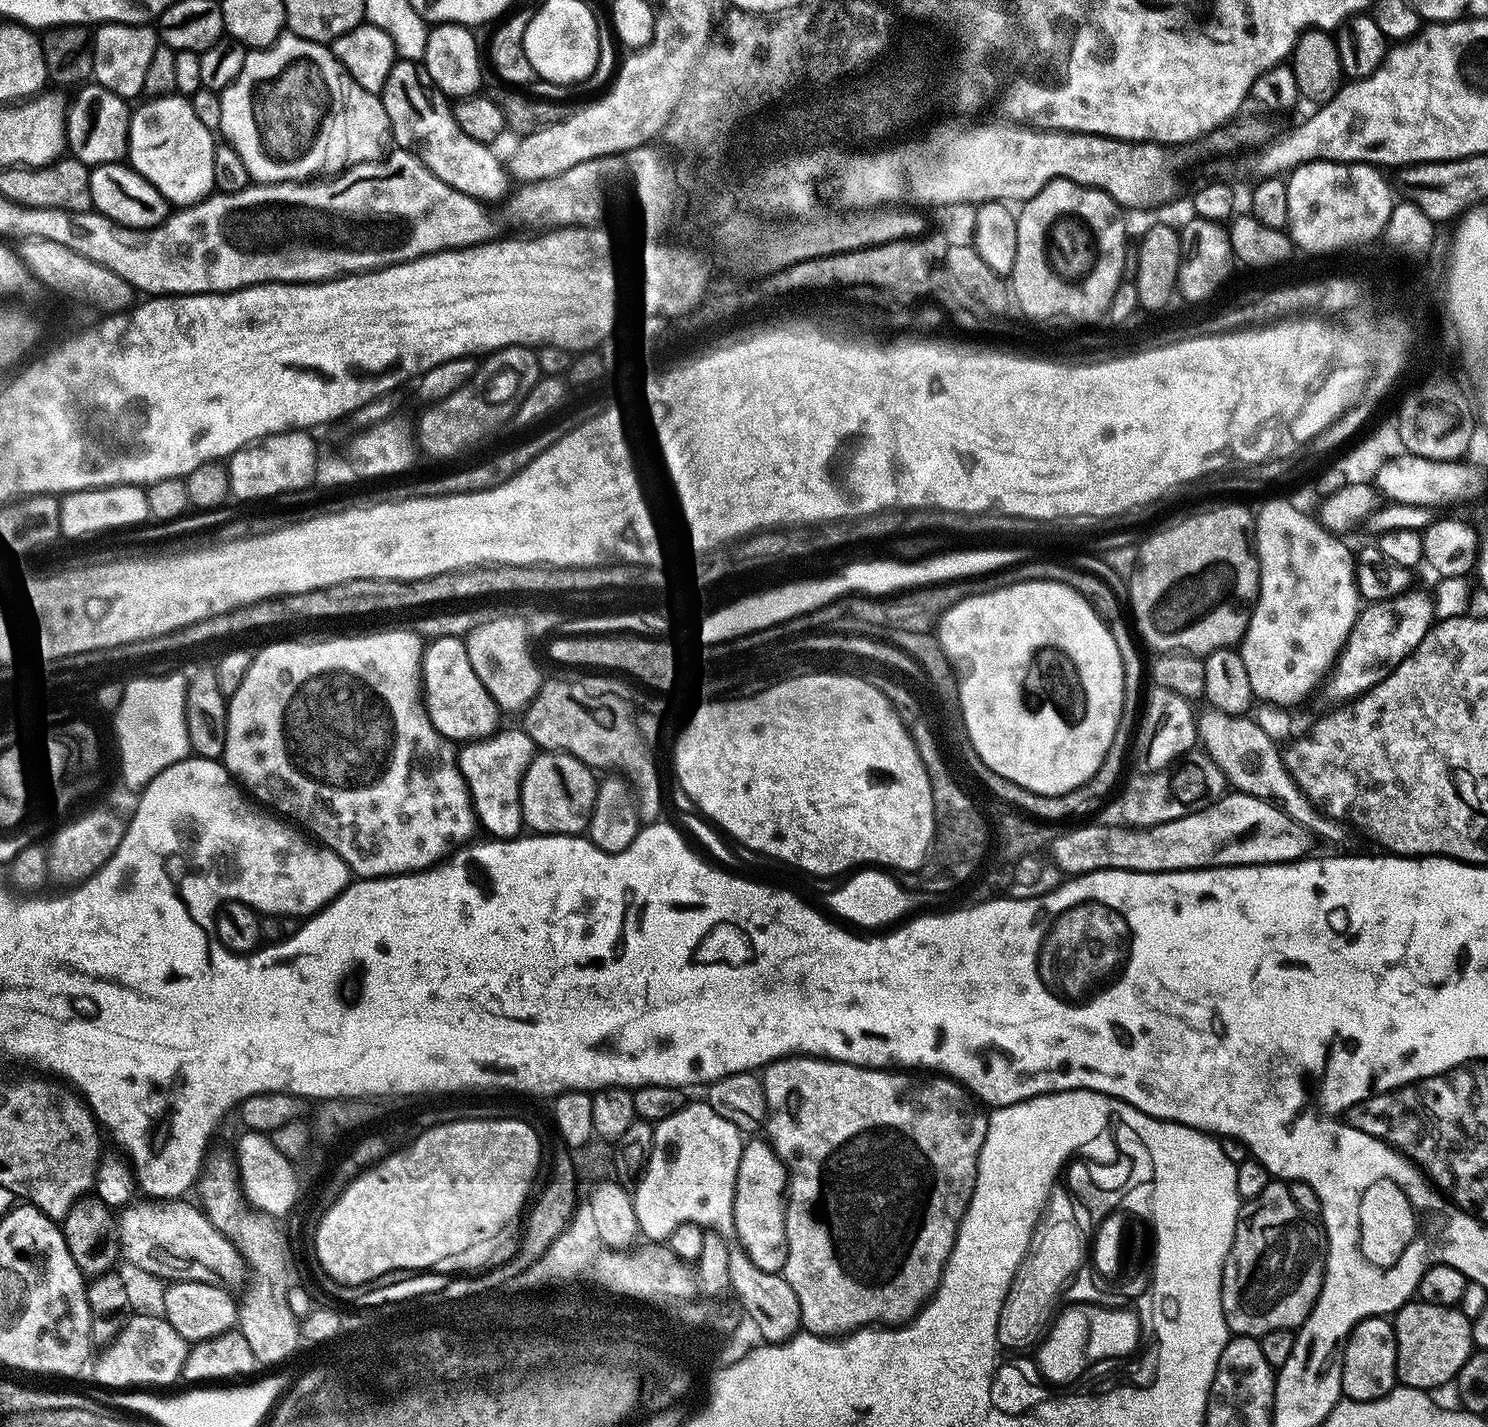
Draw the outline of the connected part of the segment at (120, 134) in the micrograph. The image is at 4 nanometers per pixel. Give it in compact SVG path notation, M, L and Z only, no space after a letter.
M95 82L85 83L77 92L80 92L76 96L78 103L96 104L96 109L84 112L82 105L69 103L67 151L89 166L121 163L128 154L128 131L132 121L129 101Z

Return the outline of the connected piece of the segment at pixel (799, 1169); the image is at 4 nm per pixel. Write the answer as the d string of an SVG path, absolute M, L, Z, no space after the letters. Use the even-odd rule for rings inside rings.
M799 1054L772 1061L763 1069L762 1079L768 1103L766 1139L789 1171L784 1210L788 1257L782 1275L800 1307L801 1325L813 1336L844 1338L869 1326L907 1324L936 1295L936 1287L944 1276L944 1268L948 1264L952 1247L956 1244L956 1231L960 1228L960 1221L964 1219L976 1189L978 1158L988 1129L985 1109L977 1103L964 1085L943 1074L913 1074L908 1070L859 1068L857 1064L842 1064L839 1060Z

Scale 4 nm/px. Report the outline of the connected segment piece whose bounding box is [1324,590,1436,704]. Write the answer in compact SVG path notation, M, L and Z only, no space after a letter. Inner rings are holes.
M1409 590L1400 596L1375 601L1361 609L1338 660L1324 683L1324 691L1342 704L1360 696L1373 685L1384 680L1386 674L1395 669L1418 646L1432 627L1436 615L1433 599L1417 590Z

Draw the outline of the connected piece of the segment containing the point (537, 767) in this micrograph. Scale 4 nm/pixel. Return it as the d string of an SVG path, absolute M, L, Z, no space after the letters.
M541 751L530 762L520 791L525 825L533 833L546 836L579 836L587 833L598 799L596 776L593 769L570 754Z

